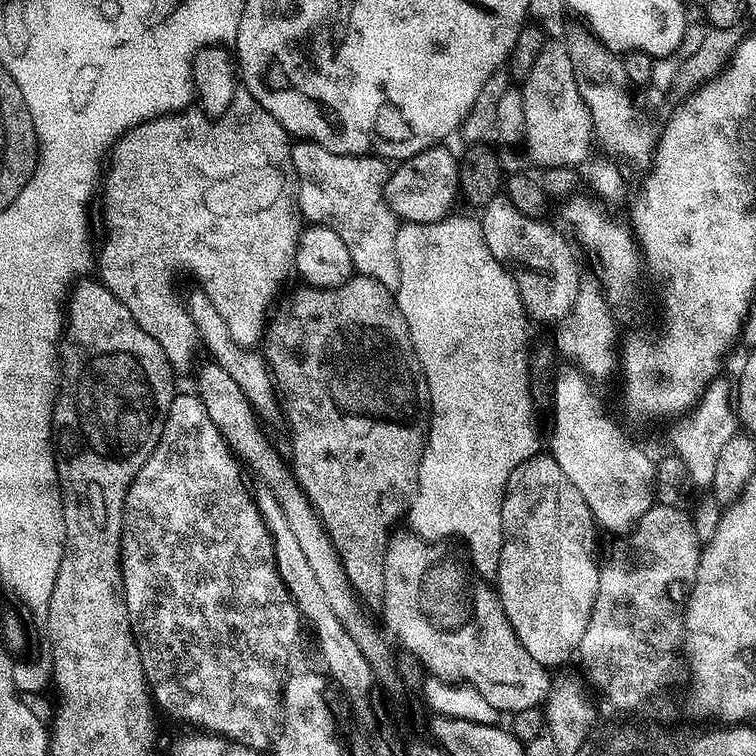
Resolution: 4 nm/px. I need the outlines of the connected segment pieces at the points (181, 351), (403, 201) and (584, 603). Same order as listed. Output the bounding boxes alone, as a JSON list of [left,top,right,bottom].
[[98,90,302,370],[384,146,460,224],[495,452,600,668]]

